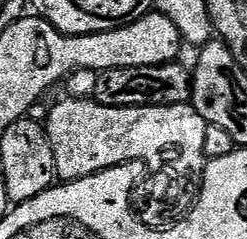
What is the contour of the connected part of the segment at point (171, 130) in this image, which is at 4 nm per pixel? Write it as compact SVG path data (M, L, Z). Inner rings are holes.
M67 98L48 108L49 120L43 126L55 153L57 179L72 181L91 177L100 171L120 167L133 155L149 159L149 163L179 161L204 168L207 160L203 153L205 119L189 103L170 107L108 107L99 105L94 98Z

